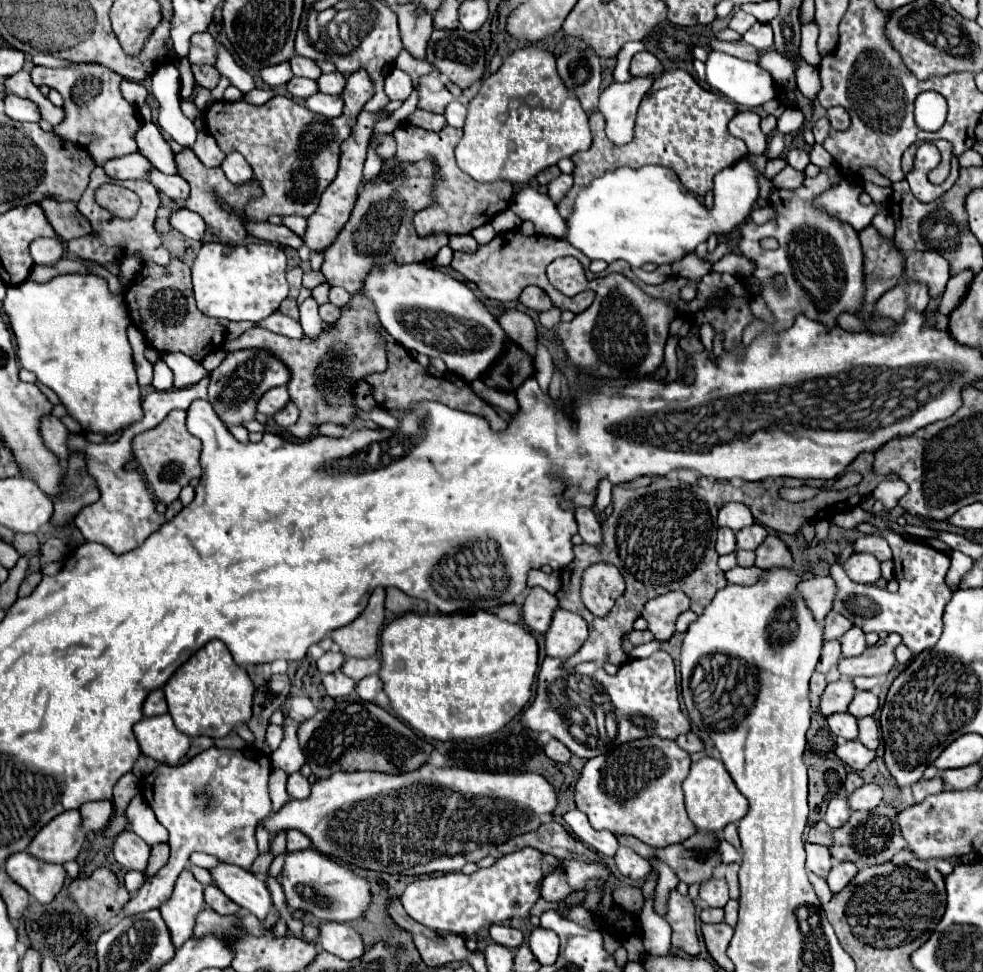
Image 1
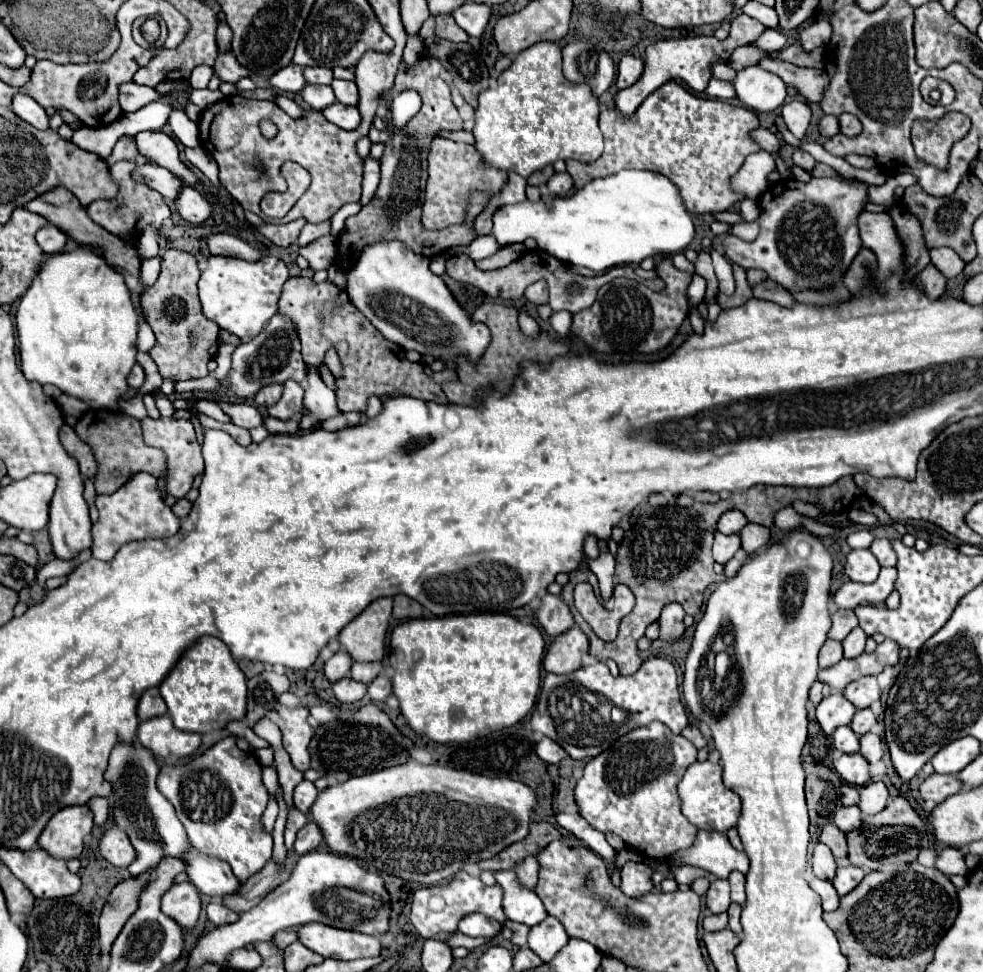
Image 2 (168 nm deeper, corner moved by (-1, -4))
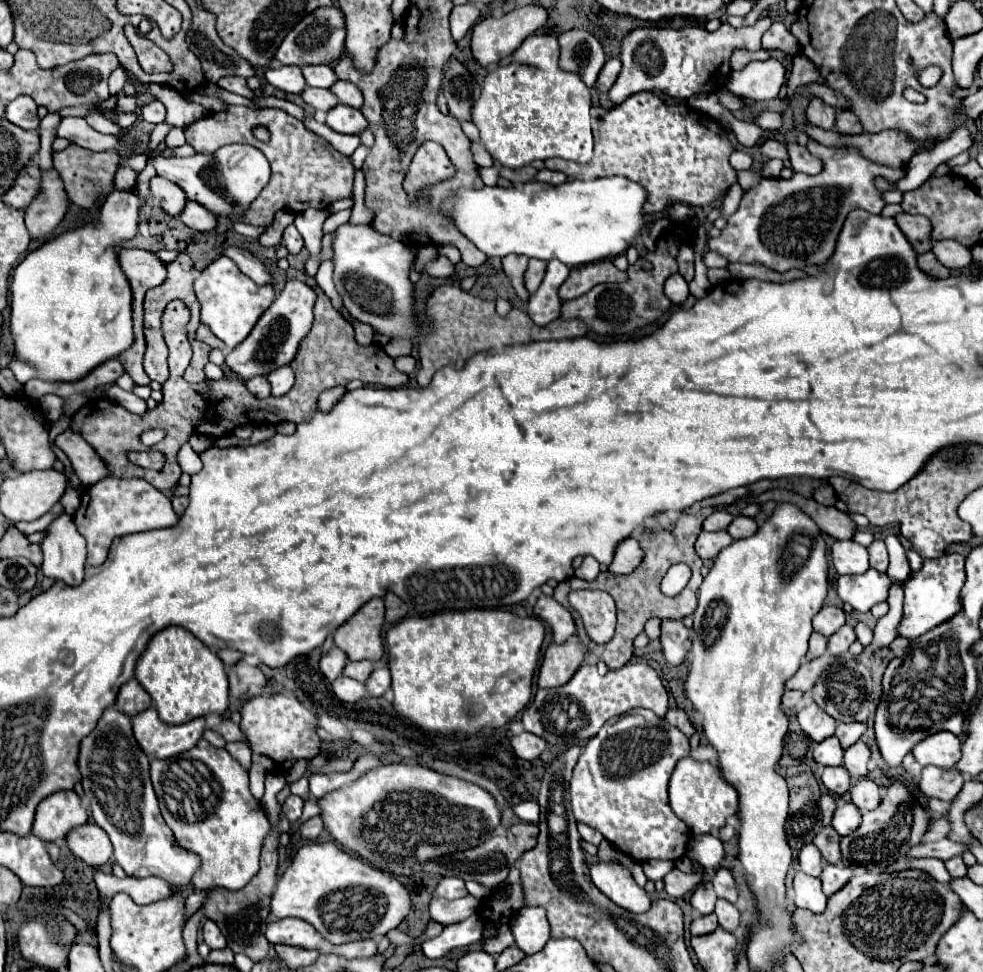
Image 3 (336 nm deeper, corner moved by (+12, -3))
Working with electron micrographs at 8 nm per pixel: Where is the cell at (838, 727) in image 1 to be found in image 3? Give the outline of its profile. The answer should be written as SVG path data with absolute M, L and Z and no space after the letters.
M828 737L822 743L814 745L812 751L812 759L820 765L820 767L838 767L842 765L842 747L836 741L836 737Z

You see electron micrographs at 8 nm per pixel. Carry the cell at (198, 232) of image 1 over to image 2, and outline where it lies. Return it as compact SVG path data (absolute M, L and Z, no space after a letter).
M209 234L205 238L207 248L211 254L221 254L221 256L235 256L243 260L259 260L261 254L259 250L251 248L247 242L243 242L237 236L231 234Z

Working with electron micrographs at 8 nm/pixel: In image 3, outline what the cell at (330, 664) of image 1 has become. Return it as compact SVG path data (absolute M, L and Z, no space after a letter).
M332 647L330 653L326 653L326 655L320 659L320 671L324 673L324 677L326 677L328 681L334 681L336 677L342 675L342 669L344 669L346 663L348 663L346 653L344 653L342 649L338 649L338 647Z

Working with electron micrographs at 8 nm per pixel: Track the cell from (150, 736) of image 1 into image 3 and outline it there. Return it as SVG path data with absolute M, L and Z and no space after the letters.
M148 707L132 719L134 737L148 759L168 759L192 749L204 733L204 723L206 719L198 717L182 725L166 725L154 707Z

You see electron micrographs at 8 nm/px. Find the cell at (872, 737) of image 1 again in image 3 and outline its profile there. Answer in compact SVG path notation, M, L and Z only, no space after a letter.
M864 741L854 743L850 749L844 751L844 769L850 773L850 777L866 777L868 775L868 761L870 761L870 749Z

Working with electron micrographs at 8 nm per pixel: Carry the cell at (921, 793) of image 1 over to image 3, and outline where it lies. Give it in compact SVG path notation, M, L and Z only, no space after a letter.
M924 767L920 779L920 791L930 799L938 797L942 801L952 801L964 785L962 773L956 769L940 769L940 767Z

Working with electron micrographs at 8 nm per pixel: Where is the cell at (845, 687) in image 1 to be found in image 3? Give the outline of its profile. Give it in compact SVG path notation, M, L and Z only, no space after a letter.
M816 703L804 707L800 713L798 713L798 723L802 727L802 731L816 743L828 739L834 735L834 729L836 729L836 721L824 713Z

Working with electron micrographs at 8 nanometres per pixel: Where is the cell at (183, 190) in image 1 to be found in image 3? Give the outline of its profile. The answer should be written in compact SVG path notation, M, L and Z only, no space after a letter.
M188 201L182 215L180 215L180 221L184 225L188 225L190 229L194 231L200 231L200 233L206 233L206 231L214 231L218 227L218 219L208 211L204 209L202 205L194 203L194 201Z

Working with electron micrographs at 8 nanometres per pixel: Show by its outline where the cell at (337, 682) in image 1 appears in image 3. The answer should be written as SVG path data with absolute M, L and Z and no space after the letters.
M338 677L334 683L334 693L340 701L346 701L346 703L356 703L360 701L364 695L366 695L366 689L364 689L364 683L360 681L354 681L354 679L348 679L348 677Z

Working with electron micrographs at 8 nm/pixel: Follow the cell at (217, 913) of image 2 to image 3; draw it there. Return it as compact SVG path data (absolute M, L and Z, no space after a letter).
M210 919L204 923L204 943L210 949L224 949L226 947L226 937L220 933L218 925Z

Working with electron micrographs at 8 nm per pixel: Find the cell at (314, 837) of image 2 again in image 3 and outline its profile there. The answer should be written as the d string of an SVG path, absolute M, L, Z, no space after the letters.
M312 817L312 819L308 819L308 821L300 827L300 833L302 833L304 839L316 839L316 837L322 833L322 829L324 829L322 817Z

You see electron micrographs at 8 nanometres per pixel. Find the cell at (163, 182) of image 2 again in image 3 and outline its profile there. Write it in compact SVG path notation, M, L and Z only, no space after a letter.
M154 177L150 181L150 189L152 189L152 195L162 203L162 209L168 215L178 217L184 211L184 205L186 205L188 199L176 183L172 183L168 179L162 179L162 177Z

